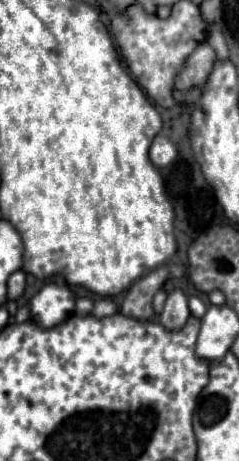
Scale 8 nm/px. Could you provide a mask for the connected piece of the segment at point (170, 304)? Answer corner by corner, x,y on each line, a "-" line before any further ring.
172,289
166,297
164,311
160,313
160,323
166,329
180,329
188,317
190,317
190,311
188,311
188,299
186,299
184,291

